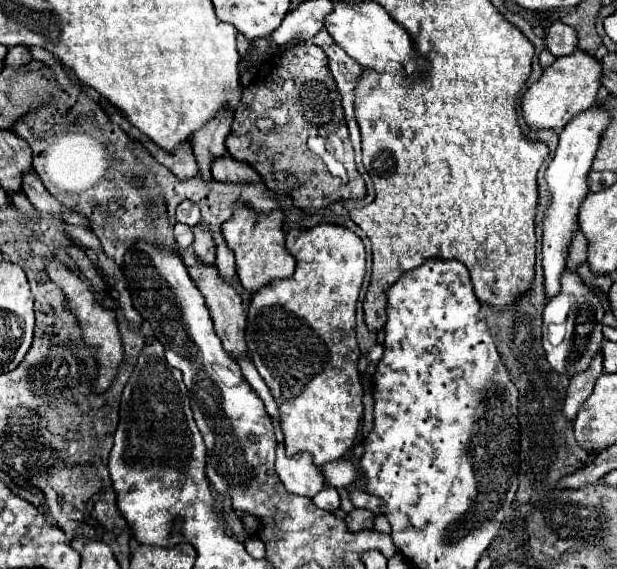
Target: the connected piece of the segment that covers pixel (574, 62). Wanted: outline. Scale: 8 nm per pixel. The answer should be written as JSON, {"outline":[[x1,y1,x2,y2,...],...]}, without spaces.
{"outline":[[576,49,572,55,556,59,552,67,544,69,542,77,528,87,522,97,522,115,532,131,554,129,560,133,564,125,586,107,596,103,596,95,600,89,600,61,590,57,588,53]]}

